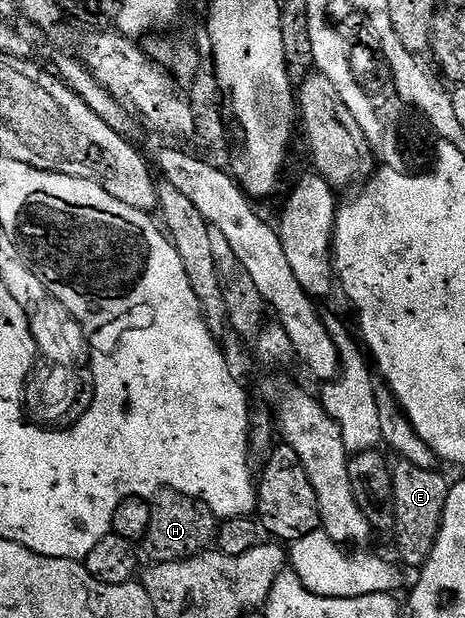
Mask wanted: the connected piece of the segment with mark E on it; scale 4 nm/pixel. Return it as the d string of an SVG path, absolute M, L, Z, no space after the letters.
M402 459L396 462L391 470L393 483L391 503L395 507L393 538L395 537L395 545L399 548L398 560L404 566L407 564L422 567L431 553L431 548L435 546L435 540L439 538L439 528L443 526L443 512L449 481L446 481L441 474L435 473L434 468L417 467Z

